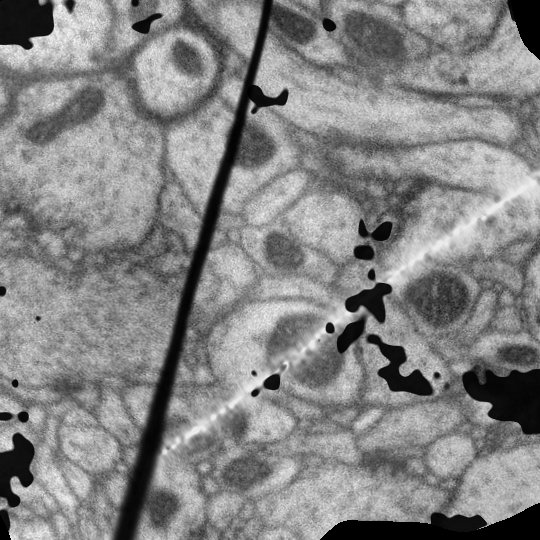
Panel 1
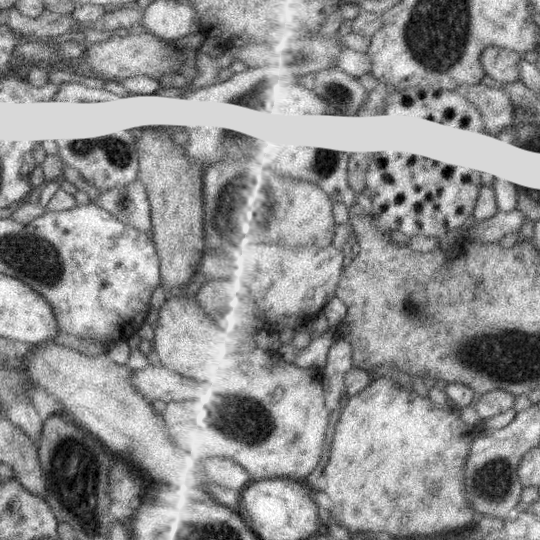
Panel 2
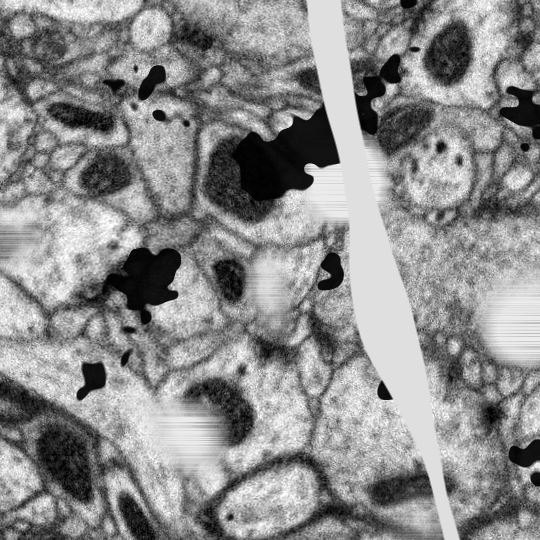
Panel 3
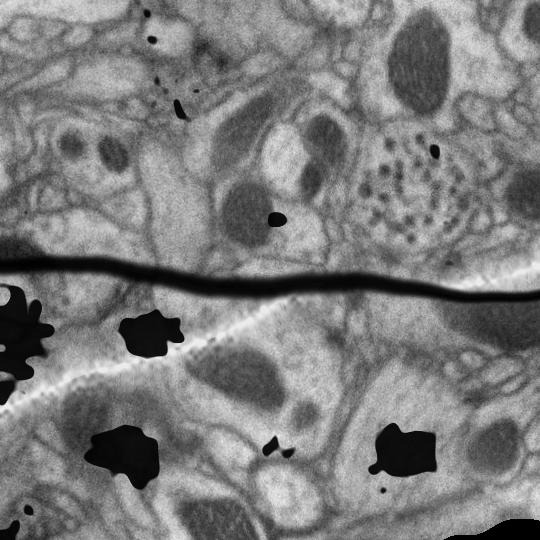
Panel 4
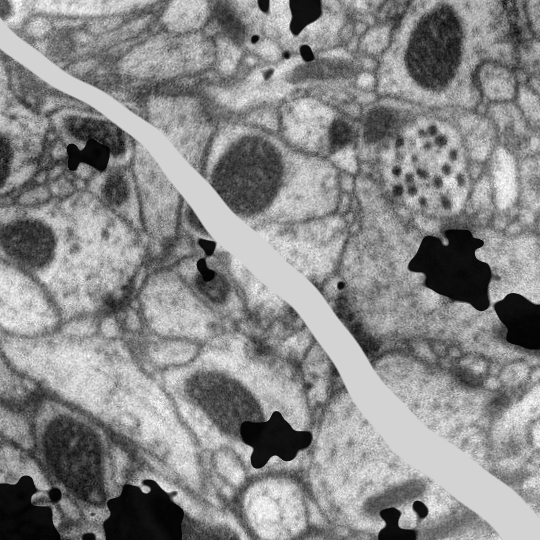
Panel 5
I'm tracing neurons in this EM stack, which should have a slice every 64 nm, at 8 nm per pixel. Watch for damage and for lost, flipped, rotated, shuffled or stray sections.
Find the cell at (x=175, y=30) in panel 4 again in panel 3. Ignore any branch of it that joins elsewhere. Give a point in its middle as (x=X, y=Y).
(x=151, y=29)

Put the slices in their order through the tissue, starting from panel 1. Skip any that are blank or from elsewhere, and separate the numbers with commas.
1, 3, 5, 2, 4

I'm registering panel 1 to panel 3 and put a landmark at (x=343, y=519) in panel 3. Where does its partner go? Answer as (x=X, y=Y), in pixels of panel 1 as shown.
(x=112, y=59)

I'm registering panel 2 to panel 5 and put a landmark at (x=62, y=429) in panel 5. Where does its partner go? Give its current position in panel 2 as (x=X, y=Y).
(x=66, y=457)

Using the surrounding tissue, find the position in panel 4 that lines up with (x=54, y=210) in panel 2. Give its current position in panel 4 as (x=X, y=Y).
(x=43, y=211)

